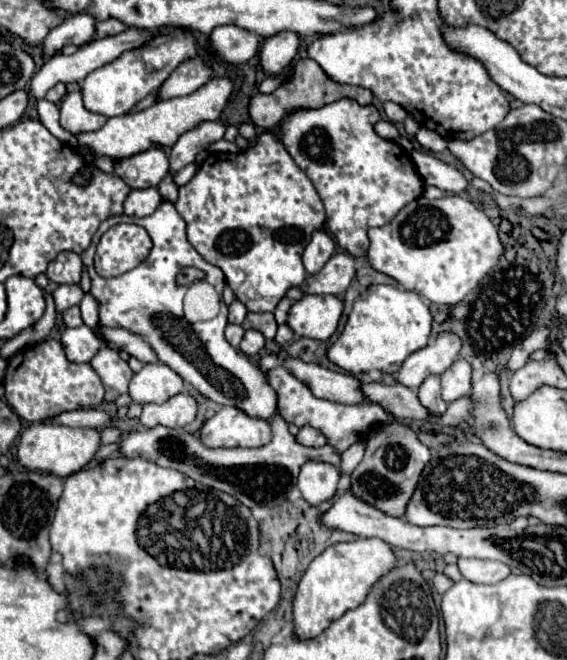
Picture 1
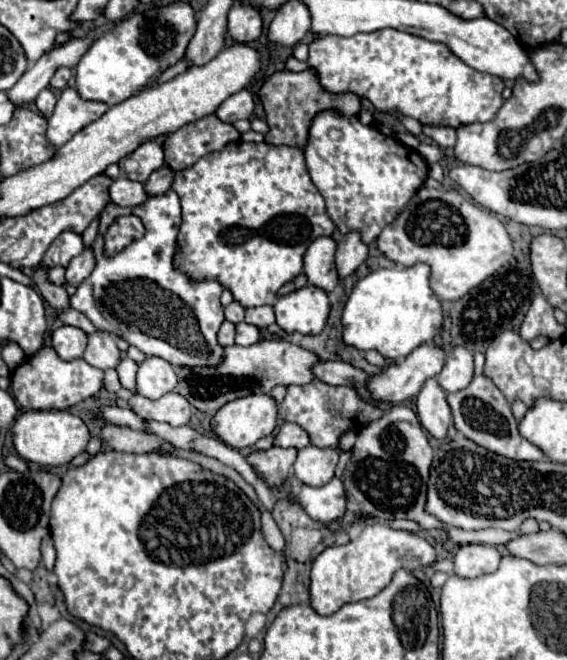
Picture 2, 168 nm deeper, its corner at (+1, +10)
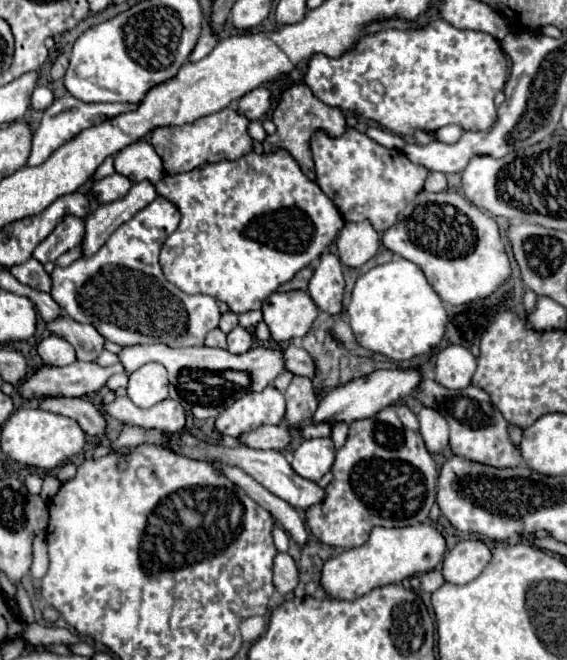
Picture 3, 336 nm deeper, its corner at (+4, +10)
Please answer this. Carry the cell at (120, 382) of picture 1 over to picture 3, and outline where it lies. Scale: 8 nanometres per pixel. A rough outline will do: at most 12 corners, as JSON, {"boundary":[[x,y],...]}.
{"boundary":[[68,314],[46,322],[46,330],[70,342],[76,356],[94,362],[104,336]]}

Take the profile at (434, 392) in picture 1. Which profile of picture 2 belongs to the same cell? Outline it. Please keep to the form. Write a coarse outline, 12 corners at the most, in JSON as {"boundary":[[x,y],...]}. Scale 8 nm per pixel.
{"boundary":[[435,378],[417,394],[423,428],[445,438],[451,420],[443,388]]}

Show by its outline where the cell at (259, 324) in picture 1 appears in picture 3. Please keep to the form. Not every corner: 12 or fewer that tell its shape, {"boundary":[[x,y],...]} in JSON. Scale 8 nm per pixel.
{"boundary":[[262,312],[240,314],[240,326],[252,330],[262,320]]}

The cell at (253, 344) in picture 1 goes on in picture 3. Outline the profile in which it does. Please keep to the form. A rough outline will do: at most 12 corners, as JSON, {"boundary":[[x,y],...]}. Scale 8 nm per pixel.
{"boundary":[[236,326],[228,334],[228,352],[244,354],[252,346],[246,328]]}

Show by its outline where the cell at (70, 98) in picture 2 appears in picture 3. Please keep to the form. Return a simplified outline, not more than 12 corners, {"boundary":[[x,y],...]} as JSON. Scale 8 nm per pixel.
{"boundary":[[70,94],[44,110],[26,166],[82,130],[138,104],[86,104]]}

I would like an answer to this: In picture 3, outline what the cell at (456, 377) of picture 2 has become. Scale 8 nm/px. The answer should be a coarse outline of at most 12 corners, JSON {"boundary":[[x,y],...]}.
{"boundary":[[464,346],[436,356],[436,382],[466,388],[476,358]]}

